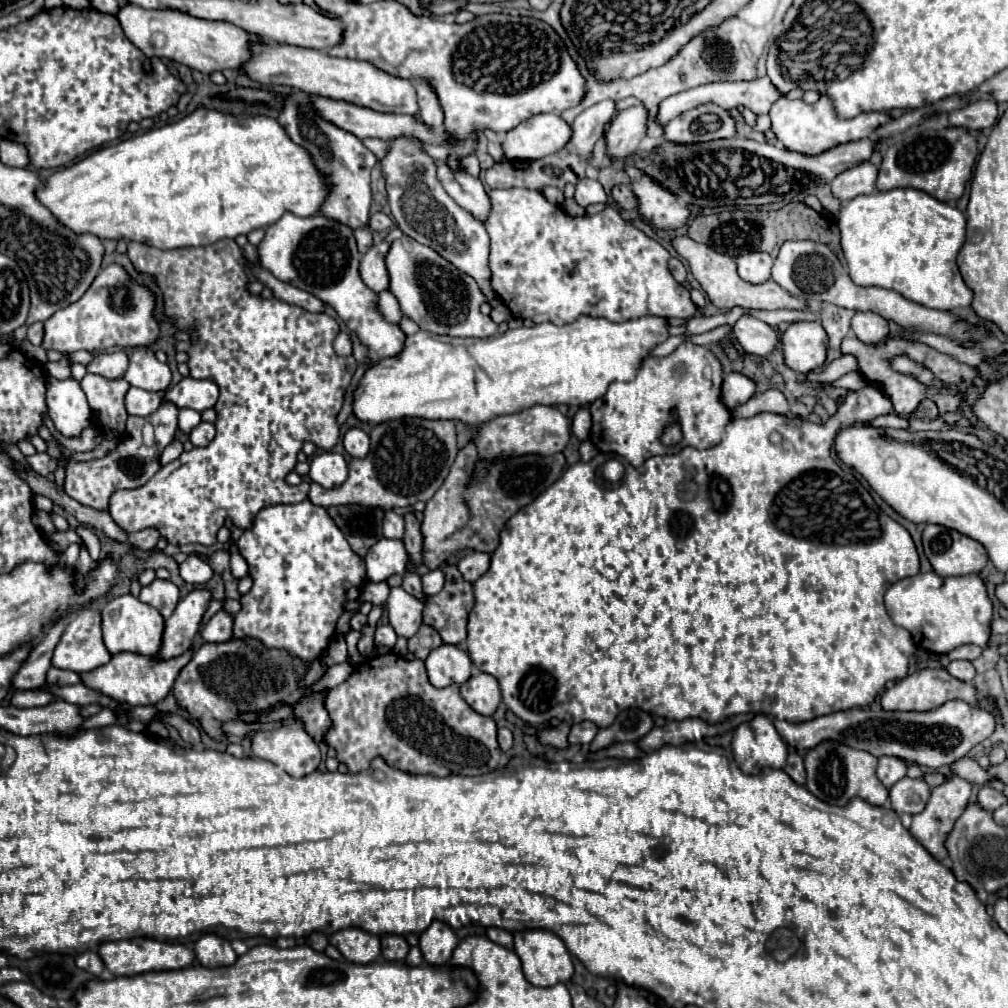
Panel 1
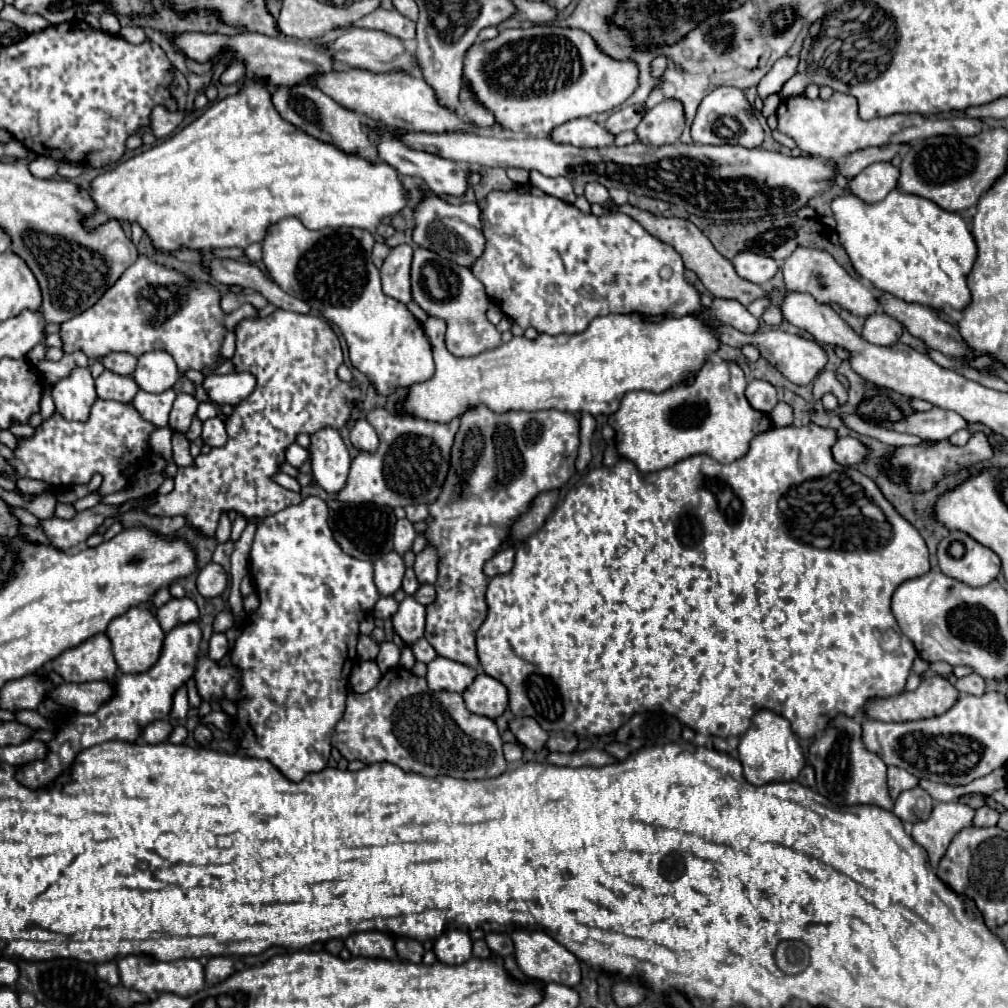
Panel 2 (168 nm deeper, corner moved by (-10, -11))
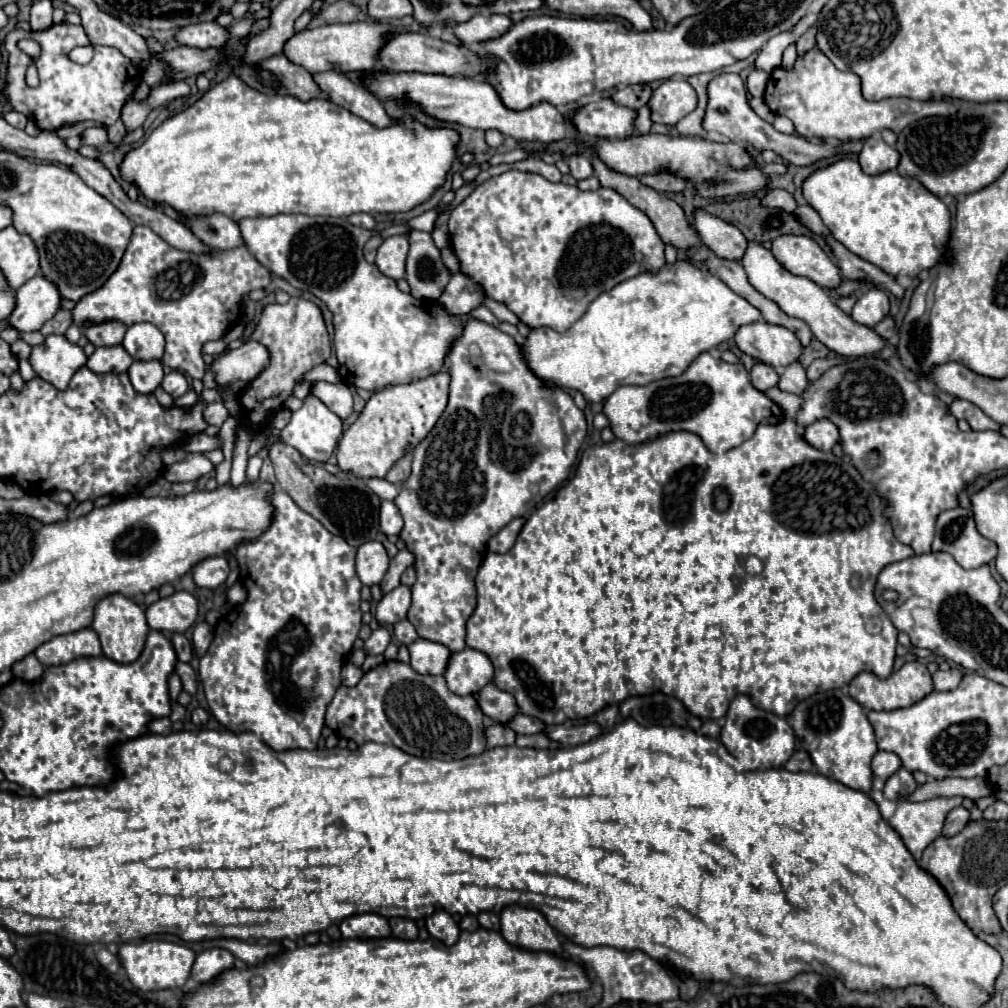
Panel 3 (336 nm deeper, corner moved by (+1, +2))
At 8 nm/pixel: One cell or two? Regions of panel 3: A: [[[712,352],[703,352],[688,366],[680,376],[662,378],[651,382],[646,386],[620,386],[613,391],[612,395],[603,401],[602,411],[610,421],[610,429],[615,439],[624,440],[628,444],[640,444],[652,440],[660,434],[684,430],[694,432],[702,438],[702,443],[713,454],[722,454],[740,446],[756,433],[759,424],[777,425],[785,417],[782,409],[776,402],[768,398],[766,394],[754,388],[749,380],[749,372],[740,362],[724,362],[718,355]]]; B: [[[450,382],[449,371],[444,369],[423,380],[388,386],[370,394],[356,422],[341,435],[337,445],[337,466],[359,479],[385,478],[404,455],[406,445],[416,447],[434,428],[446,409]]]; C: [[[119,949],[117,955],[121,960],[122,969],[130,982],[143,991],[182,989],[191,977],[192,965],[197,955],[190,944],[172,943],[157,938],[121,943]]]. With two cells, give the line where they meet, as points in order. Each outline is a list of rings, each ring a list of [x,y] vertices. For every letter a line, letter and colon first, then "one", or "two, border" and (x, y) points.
A: one
B: one
C: one

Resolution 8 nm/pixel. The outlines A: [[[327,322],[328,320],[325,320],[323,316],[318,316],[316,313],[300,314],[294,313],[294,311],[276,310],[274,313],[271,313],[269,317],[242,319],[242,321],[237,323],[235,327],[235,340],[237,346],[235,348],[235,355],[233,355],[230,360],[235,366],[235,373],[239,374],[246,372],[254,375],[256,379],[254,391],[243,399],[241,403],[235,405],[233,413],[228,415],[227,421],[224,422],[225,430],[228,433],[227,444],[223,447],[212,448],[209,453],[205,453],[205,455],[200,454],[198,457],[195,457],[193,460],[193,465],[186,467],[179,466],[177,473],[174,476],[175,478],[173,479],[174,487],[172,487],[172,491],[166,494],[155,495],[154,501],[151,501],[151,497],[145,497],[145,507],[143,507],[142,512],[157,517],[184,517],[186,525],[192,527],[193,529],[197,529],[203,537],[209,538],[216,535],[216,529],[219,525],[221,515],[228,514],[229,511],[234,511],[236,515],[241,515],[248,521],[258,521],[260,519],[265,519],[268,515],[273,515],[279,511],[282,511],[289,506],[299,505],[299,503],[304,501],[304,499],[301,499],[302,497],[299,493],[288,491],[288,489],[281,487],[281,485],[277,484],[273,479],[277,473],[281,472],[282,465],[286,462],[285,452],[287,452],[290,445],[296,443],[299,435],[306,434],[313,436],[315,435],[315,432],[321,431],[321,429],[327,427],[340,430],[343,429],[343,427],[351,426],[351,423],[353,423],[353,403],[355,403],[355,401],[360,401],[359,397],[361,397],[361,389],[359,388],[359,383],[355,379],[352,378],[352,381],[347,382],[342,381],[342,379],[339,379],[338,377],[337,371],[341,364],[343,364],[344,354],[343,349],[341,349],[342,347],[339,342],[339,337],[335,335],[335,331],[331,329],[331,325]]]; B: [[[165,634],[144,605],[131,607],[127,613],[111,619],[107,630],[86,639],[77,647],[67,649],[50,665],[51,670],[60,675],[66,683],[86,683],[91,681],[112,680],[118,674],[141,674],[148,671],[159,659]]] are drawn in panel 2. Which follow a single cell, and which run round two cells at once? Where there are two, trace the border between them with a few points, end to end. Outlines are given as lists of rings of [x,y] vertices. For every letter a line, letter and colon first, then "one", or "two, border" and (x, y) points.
A: one
B: two, border (104, 632), (110, 641), (111, 652), (118, 671)

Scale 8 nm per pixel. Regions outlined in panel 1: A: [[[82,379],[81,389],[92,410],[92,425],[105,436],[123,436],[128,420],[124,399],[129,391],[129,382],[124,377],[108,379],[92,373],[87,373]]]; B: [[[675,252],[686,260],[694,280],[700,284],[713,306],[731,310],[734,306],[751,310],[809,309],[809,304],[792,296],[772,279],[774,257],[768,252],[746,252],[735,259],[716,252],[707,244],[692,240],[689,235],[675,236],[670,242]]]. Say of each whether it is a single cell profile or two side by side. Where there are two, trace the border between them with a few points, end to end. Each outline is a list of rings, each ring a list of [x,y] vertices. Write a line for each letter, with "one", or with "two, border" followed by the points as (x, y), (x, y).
A: one
B: two, border (735, 259), (737, 273), (742, 279), (751, 283), (760, 283), (766, 279), (771, 279)

